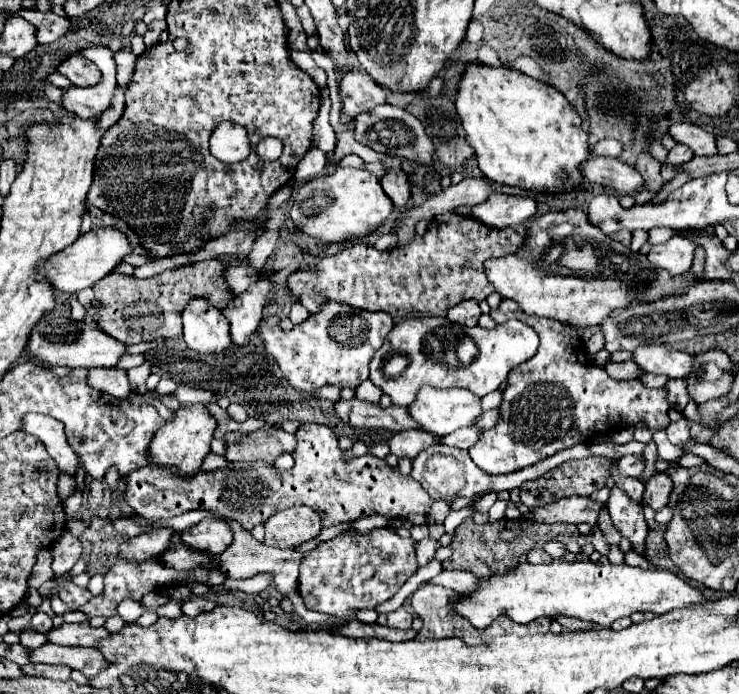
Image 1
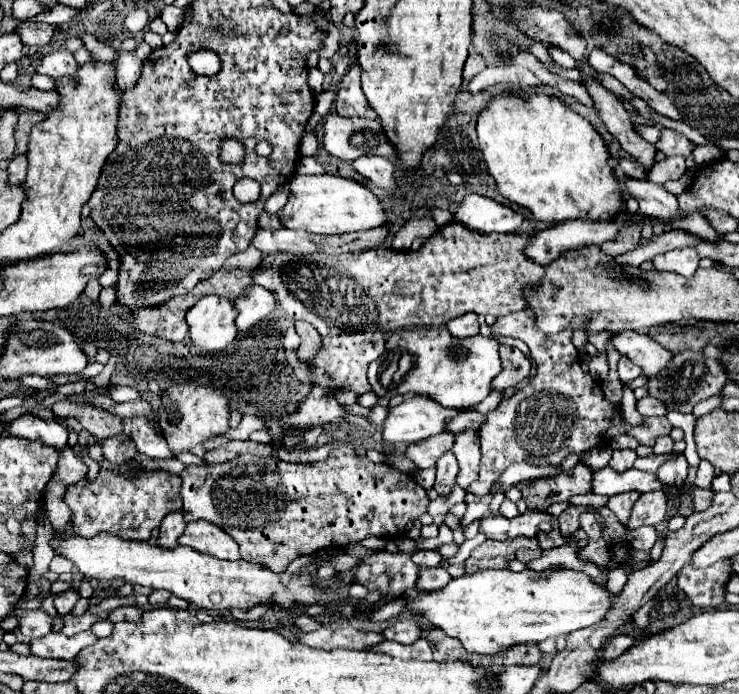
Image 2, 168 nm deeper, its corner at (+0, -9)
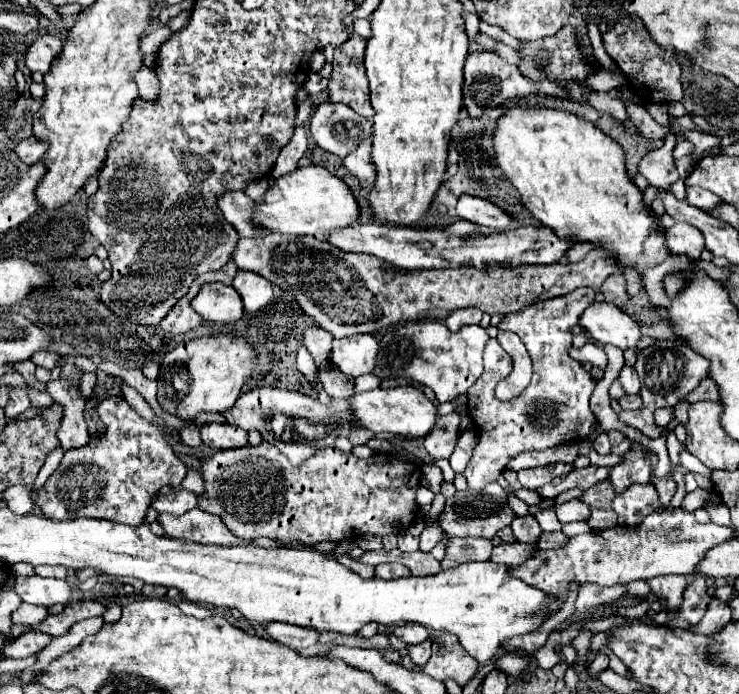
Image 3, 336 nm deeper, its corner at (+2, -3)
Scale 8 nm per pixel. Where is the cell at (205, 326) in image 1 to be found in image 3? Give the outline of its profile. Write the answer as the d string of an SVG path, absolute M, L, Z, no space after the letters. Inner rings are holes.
M204 284L198 296L192 300L192 308L208 322L234 324L242 318L242 298L240 294L226 284Z

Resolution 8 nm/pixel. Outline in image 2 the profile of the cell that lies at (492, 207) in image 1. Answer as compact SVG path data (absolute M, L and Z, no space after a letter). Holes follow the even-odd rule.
M468 194L462 204L458 206L454 220L460 224L466 224L466 228L476 232L514 232L524 222L524 216L520 212L514 212L512 208L498 204L490 198Z

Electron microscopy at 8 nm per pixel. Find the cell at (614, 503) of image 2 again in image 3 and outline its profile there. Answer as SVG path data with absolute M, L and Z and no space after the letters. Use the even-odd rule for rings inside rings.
M638 448L628 450L622 456L622 462L610 470L610 480L616 488L616 494L620 494L620 490L626 490L626 486L630 486L632 482L648 482L650 476L652 476L650 460L646 452Z

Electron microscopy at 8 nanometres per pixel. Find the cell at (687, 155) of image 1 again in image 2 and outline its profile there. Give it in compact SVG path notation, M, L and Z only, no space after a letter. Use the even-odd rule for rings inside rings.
M672 156L662 162L656 162L648 174L648 180L656 184L664 184L666 180L678 180L684 174L684 170L686 170L684 156Z

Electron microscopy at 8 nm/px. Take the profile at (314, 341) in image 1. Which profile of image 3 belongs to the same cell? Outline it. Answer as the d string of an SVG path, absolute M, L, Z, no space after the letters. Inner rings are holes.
M370 334L336 338L332 342L332 362L348 376L368 374L376 368L378 342Z

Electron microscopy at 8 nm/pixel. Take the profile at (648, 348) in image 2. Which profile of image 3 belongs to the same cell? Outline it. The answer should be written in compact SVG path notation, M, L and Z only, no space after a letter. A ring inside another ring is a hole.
M592 302L580 316L578 324L588 330L598 344L612 344L626 350L640 340L640 324L608 302Z

